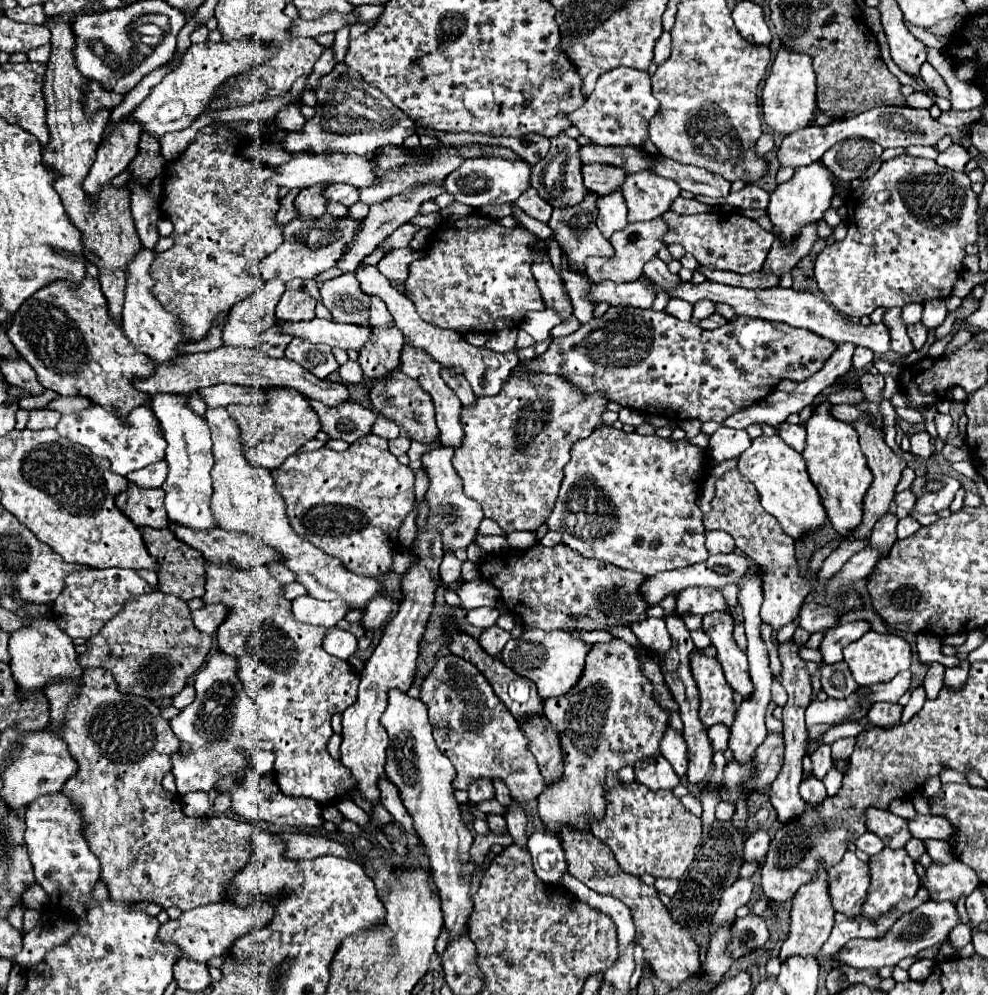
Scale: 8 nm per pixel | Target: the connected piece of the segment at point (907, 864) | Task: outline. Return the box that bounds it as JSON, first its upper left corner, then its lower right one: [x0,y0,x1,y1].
[862,847,920,919]

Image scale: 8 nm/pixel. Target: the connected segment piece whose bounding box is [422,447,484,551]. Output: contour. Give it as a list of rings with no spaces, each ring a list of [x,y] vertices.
[[[438,447],[430,453],[426,453],[422,457],[422,467],[428,471],[430,475],[430,487],[426,493],[428,505],[430,505],[430,515],[428,515],[428,527],[430,529],[440,529],[442,531],[442,541],[444,541],[444,551],[450,549],[460,549],[460,547],[468,547],[478,531],[480,521],[484,519],[482,515],[482,507],[474,501],[468,499],[462,491],[462,481],[458,477],[458,473],[452,467],[452,447]]]

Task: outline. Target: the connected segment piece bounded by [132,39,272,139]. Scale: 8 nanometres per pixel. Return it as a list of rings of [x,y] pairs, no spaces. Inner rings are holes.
[[[252,39],[232,41],[232,43],[198,43],[190,45],[188,51],[182,55],[176,69],[172,69],[152,91],[150,95],[134,109],[134,117],[142,123],[142,129],[146,133],[152,133],[154,137],[162,137],[170,131],[182,131],[194,123],[194,119],[206,109],[208,101],[216,93],[216,87],[220,83],[228,81],[230,77],[242,75],[248,71],[248,67],[256,67],[256,63],[264,63],[272,51],[264,47],[264,43],[252,43]]]

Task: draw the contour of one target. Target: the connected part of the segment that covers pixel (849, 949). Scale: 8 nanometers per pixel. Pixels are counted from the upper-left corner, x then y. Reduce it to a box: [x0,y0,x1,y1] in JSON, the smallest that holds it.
[838,901,958,969]

